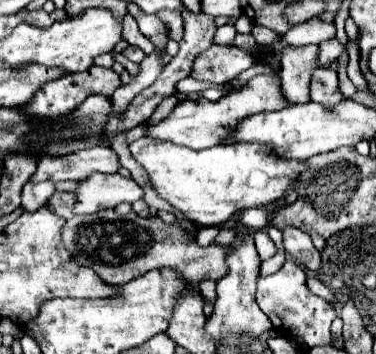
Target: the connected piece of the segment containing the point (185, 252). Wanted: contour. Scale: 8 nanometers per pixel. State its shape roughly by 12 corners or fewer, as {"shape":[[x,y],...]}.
{"shape":[[47,201],[63,245],[111,287],[153,269],[189,285],[227,273],[225,247],[179,223]]}

